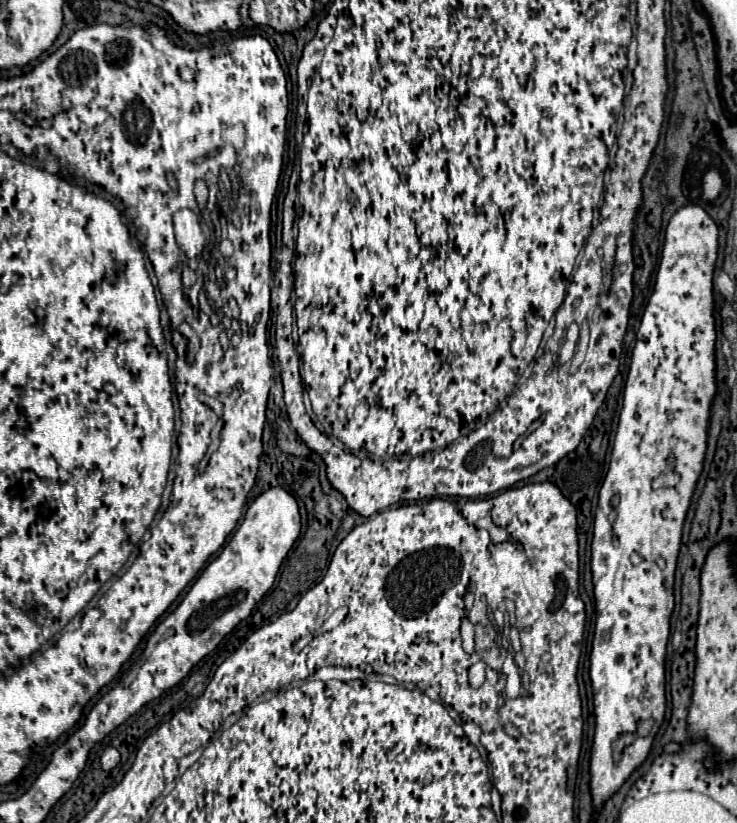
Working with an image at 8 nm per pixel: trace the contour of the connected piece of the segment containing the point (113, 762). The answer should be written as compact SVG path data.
M106 749L106 751L102 753L100 761L102 761L102 769L104 769L104 771L110 771L110 769L114 769L114 767L118 765L120 753L118 753L116 749Z

